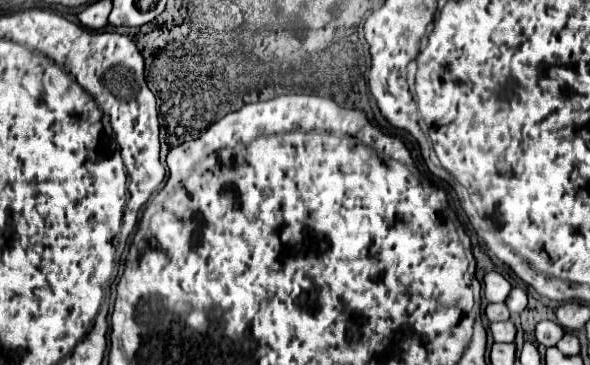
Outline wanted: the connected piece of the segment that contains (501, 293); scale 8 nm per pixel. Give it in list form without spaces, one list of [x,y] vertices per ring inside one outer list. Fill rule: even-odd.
[[[489,272],[485,276],[485,298],[487,302],[505,302],[509,296],[511,284],[499,274],[499,272]]]

